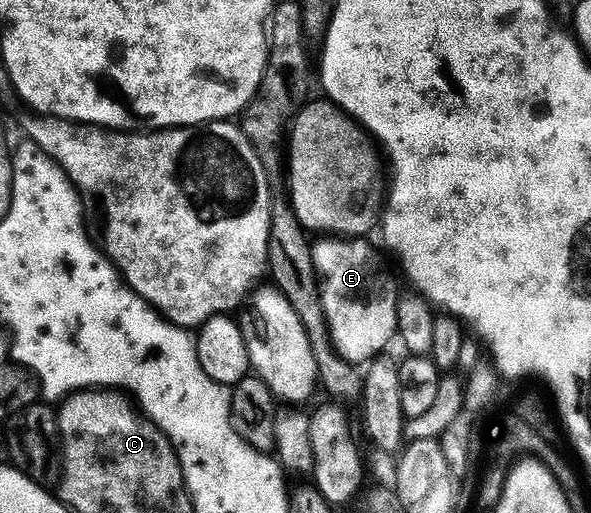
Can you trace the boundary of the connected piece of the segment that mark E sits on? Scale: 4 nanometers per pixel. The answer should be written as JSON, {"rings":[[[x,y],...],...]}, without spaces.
{"rings":[[[326,236],[313,243],[314,266],[320,279],[323,312],[335,350],[351,364],[365,363],[381,355],[388,340],[398,333],[398,282],[390,275],[384,259],[365,237]]]}

